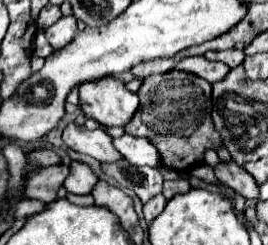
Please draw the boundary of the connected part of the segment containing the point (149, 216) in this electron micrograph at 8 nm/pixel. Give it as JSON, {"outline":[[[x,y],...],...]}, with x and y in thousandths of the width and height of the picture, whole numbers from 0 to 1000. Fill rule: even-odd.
{"outline":[[[604,792],[575,800],[567,816],[552,816],[552,824],[537,833],[537,898],[560,914],[560,906],[612,857],[612,841],[619,841],[619,808],[612,808]]]}

